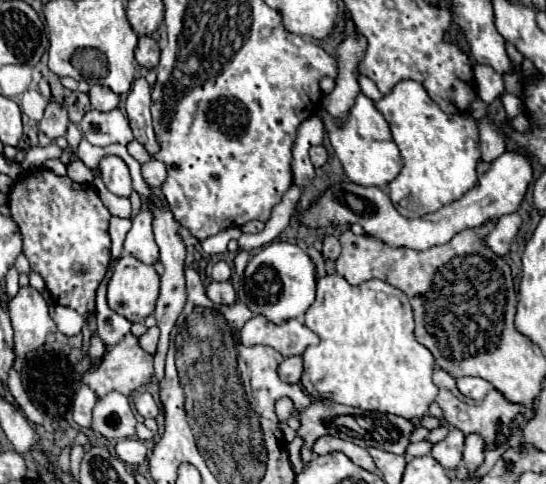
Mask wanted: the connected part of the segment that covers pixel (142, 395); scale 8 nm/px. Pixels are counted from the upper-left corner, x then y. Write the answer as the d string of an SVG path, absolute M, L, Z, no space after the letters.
M140 391L140 393L134 395L134 407L144 419L146 417L154 417L154 419L158 417L158 405L148 391Z

